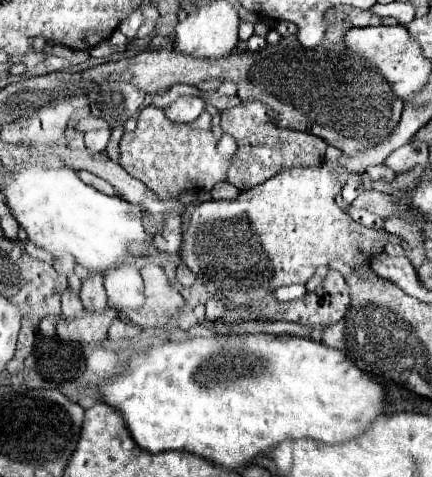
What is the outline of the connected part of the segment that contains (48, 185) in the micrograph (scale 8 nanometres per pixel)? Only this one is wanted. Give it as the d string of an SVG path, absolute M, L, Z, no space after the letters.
M31 166L31 170L21 168L7 172L1 182L1 192L5 204L25 228L31 242L53 256L69 252L91 272L105 272L127 262L127 246L131 242L153 240L143 228L143 214L137 204L129 204L87 186L69 168Z

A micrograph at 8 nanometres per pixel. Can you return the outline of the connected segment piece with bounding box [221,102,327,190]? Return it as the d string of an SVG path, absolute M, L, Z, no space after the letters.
M261 102L239 104L235 108L223 110L221 128L225 134L231 134L235 140L239 140L239 150L227 176L227 180L239 190L249 190L251 186L257 186L259 182L265 182L267 178L275 176L283 168L317 166L323 162L327 148L327 142L313 134L277 128L271 118L271 110Z

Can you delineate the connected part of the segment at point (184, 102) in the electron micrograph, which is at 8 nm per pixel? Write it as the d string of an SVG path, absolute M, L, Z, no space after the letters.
M179 96L165 108L165 116L171 122L193 122L203 112L205 102L197 96Z

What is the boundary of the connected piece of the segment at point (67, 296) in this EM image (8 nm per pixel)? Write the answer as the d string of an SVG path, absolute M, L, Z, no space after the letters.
M67 288L67 290L63 292L61 304L63 304L63 316L65 316L65 318L73 318L73 316L77 316L77 314L83 312L81 298L79 298L79 294L77 294L75 290L71 290L71 288Z

